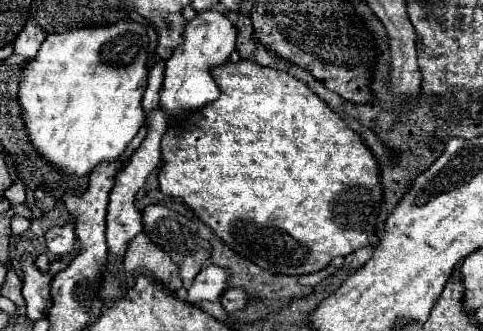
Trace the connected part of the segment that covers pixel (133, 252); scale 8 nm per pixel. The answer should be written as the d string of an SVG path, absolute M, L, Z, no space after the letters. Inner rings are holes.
M140 232L136 238L130 240L128 250L124 254L124 268L128 272L146 270L152 276L156 276L156 280L162 282L168 290L178 290L182 286L178 266L170 260L166 252L162 252L156 244L152 244L148 234L144 232Z

